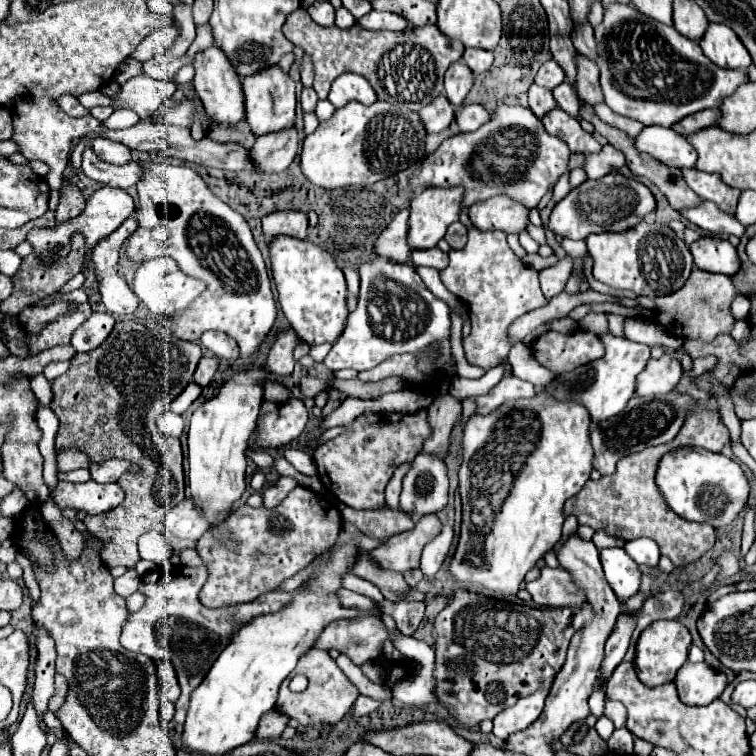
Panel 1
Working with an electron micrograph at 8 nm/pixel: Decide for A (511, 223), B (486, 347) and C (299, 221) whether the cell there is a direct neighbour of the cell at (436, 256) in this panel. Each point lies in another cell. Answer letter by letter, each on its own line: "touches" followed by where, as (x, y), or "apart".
A: apart
B: touches (447, 263)
C: apart

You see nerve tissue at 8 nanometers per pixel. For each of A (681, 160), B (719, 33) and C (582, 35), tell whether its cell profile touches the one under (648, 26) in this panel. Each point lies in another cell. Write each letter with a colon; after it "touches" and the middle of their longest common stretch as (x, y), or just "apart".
A: touches (658, 124)
B: touches (714, 63)
C: touches (595, 44)

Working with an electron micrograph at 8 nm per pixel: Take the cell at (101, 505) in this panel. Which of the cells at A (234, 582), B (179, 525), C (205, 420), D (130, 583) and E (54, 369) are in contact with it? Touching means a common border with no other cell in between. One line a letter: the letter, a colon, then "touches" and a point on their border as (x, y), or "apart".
A: apart
B: apart
C: apart
D: apart
E: apart

